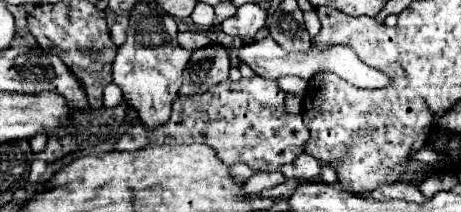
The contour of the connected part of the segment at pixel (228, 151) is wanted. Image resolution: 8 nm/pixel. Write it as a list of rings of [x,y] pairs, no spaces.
[[[253,75],[251,79],[241,79],[241,81],[223,81],[215,87],[211,87],[203,95],[193,95],[193,97],[177,97],[173,101],[173,111],[169,123],[159,125],[157,129],[147,129],[141,123],[129,127],[125,135],[115,143],[117,151],[135,151],[149,147],[151,143],[155,145],[191,145],[191,143],[203,143],[215,149],[219,159],[227,165],[235,163],[245,163],[253,171],[279,171],[281,165],[291,163],[297,155],[303,153],[303,145],[309,139],[309,131],[303,125],[301,115],[287,115],[285,113],[285,93],[277,87],[275,81],[263,79]]]

